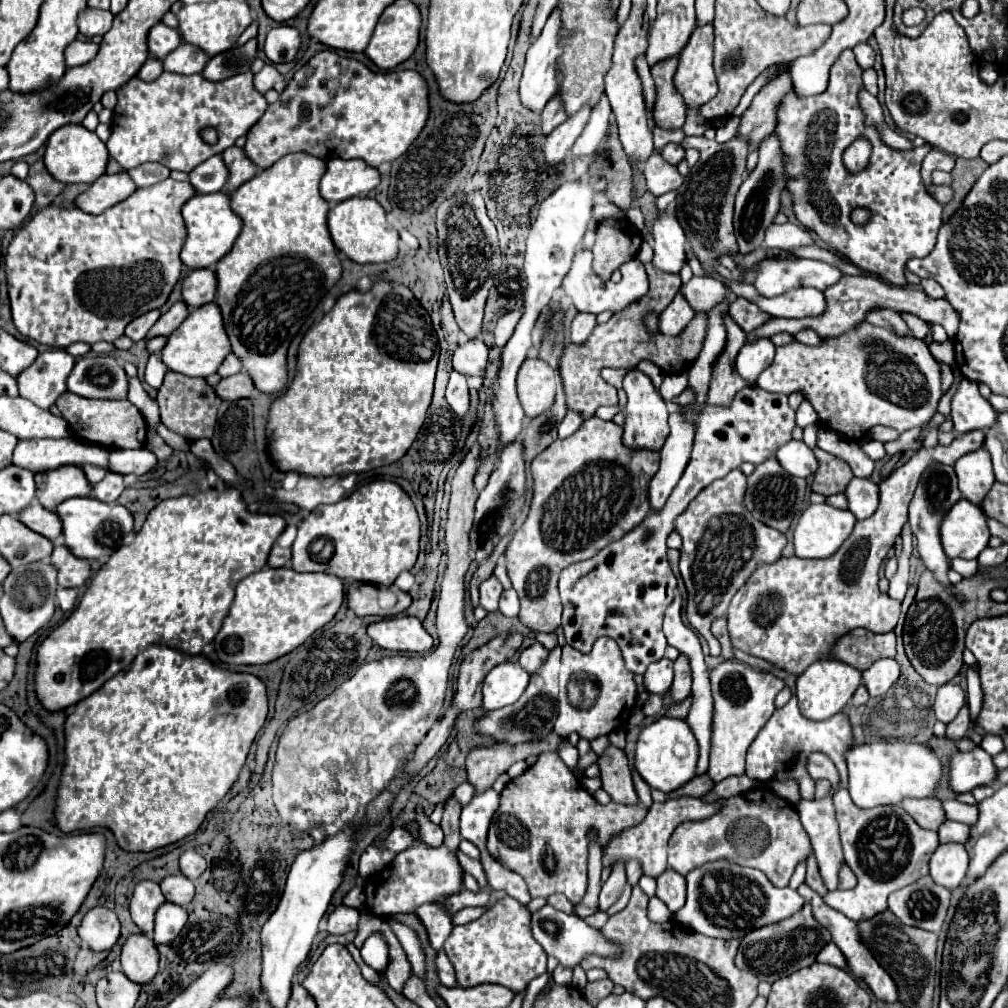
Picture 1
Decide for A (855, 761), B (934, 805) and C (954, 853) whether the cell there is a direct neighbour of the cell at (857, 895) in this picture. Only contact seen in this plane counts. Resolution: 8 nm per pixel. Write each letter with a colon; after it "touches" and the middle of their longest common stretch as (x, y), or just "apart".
A: touches (867, 808)
B: touches (915, 821)
C: touches (930, 858)

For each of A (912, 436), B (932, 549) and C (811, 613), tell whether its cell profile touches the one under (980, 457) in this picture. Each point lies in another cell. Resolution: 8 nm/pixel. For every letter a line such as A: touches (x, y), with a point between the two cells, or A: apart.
A: apart
B: touches (957, 482)
C: touches (967, 453)

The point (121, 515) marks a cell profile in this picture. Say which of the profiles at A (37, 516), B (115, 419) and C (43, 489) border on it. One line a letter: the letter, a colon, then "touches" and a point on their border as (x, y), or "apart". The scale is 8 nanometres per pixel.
A: touches (60, 524)
B: apart
C: touches (70, 497)

